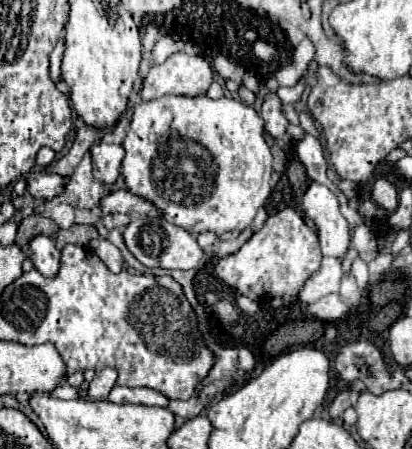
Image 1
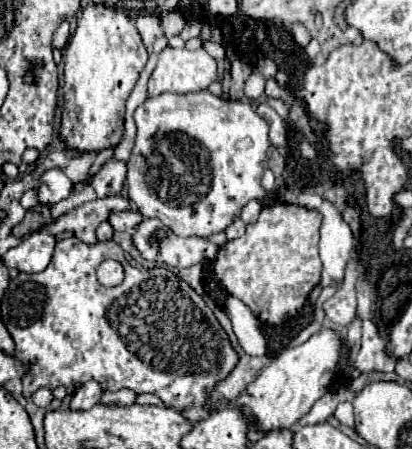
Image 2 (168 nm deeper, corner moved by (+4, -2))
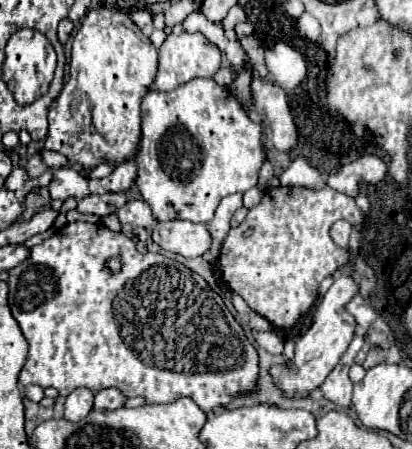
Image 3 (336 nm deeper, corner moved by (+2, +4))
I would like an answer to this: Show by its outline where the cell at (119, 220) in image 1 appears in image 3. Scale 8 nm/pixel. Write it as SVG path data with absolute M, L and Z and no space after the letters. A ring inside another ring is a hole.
M128 201L118 211L118 217L122 225L130 225L130 227L150 227L154 223L150 205L146 201Z

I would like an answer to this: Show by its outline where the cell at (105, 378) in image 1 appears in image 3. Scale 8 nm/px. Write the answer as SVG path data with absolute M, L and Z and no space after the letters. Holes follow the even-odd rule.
M84 387L74 389L64 403L64 419L72 423L84 419L90 413L92 403L94 403L94 393L90 389L84 389Z

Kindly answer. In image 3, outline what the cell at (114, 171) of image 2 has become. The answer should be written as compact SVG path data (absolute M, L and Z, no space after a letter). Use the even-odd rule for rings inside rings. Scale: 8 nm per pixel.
M130 159L130 161L124 161L124 163L116 165L114 171L108 177L104 177L100 183L106 191L124 193L124 191L130 189L134 179L136 179L136 161Z

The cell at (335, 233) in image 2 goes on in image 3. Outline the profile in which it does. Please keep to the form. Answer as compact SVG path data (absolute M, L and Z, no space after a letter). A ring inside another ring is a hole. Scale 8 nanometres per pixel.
M336 271L332 287L322 295L322 299L316 305L312 327L296 341L296 355L288 363L294 365L296 369L272 367L272 377L288 397L304 397L310 395L310 391L318 389L322 381L328 377L328 373L336 367L344 351L348 349L356 331L356 319L346 311L346 303L352 301L354 295L358 295L358 289L360 287L352 277L344 277L340 271Z

